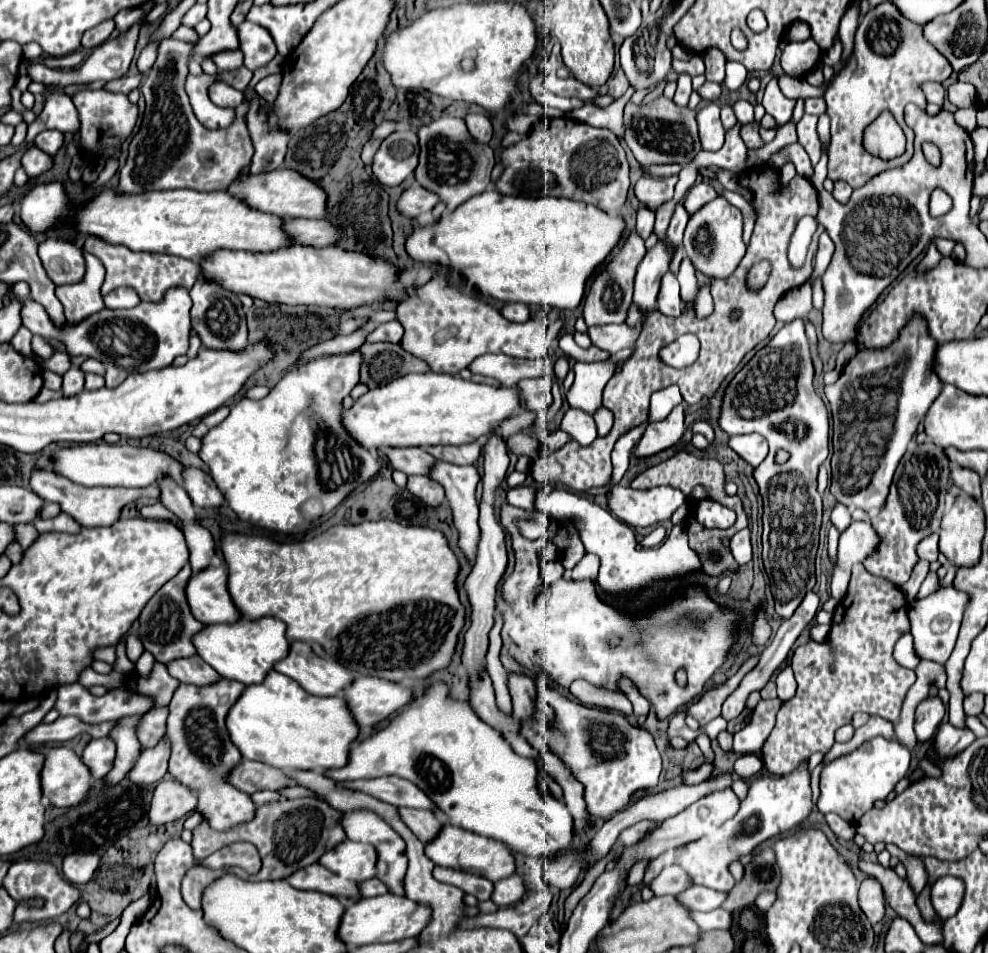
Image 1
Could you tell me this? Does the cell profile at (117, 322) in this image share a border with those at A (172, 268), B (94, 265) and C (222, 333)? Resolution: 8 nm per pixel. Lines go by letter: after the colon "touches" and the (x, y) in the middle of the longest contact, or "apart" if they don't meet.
A: touches (164, 293)
B: touches (85, 317)
C: touches (190, 308)

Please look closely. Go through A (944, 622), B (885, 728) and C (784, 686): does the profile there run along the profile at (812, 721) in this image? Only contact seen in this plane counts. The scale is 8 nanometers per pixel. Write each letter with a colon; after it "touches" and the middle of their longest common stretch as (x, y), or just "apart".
A: touches (908, 617)
B: touches (882, 717)
C: touches (796, 683)

